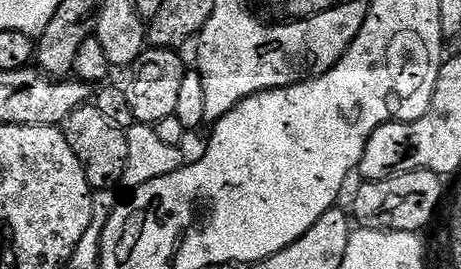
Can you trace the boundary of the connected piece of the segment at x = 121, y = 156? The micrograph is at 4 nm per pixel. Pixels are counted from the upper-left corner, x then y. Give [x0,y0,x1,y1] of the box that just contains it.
[60,102,132,189]

